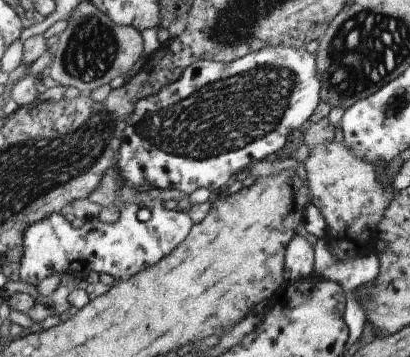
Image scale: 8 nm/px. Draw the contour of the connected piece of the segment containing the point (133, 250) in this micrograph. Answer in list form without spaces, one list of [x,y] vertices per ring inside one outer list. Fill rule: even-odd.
[[[161,198],[149,199],[145,203],[129,200],[114,223],[91,218],[81,228],[73,228],[63,215],[55,213],[31,225],[24,232],[23,257],[17,266],[22,282],[37,286],[54,273],[65,274],[71,270],[82,277],[87,271],[99,276],[109,274],[116,283],[156,265],[187,238],[194,225],[189,213],[168,210],[164,204]],[[142,207],[151,211],[152,217],[146,223],[137,219],[137,211]]]

